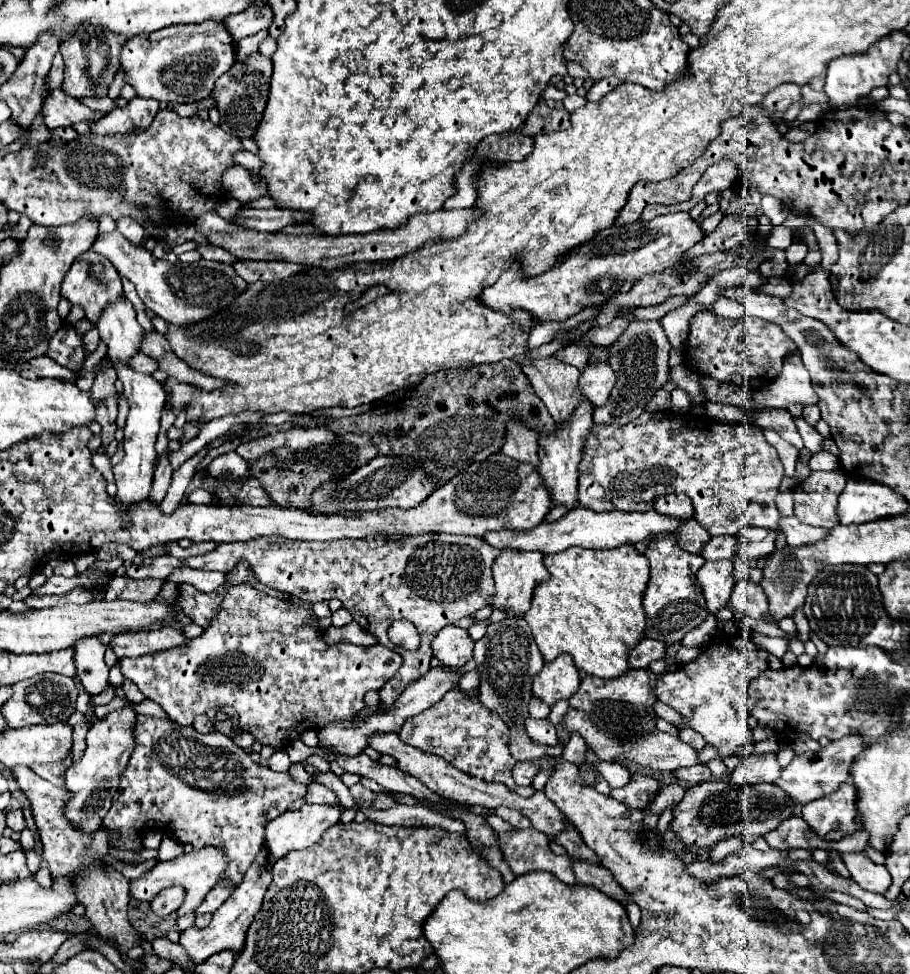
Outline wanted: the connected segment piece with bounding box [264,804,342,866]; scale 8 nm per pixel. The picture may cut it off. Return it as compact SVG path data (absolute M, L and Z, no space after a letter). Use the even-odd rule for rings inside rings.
M304 804L300 810L284 812L278 818L270 820L264 826L266 866L272 866L274 862L278 862L278 858L284 858L290 850L304 850L304 848L316 844L322 838L322 834L340 820L340 814L342 814L342 808L340 806L314 806L314 804Z

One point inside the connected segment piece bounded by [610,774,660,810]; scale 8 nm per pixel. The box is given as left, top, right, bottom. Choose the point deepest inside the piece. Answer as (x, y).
(637, 794)

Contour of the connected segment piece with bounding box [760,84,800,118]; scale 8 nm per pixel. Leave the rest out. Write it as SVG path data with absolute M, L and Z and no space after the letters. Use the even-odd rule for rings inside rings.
M782 84L774 92L766 94L760 108L766 112L768 118L774 118L776 112L784 112L794 100L800 98L800 86L794 84Z

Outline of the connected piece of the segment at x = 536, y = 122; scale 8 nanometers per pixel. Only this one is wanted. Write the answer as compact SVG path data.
M544 100L534 106L530 116L526 118L522 132L528 136L536 136L540 132L554 132L564 130L570 126L570 114L564 108L550 108Z

